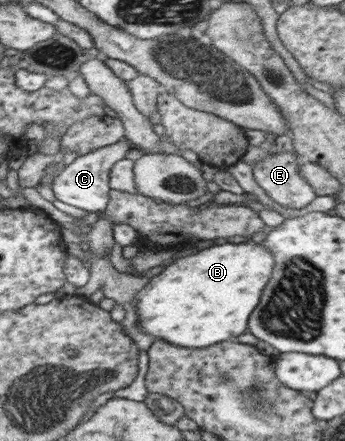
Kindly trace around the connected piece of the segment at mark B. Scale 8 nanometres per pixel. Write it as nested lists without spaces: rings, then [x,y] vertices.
[[[253,242],[213,244],[188,256],[177,258],[151,277],[149,283],[145,283],[131,299],[137,312],[137,326],[141,332],[153,336],[153,339],[159,338],[169,344],[186,348],[207,347],[220,343],[221,340],[240,336],[245,331],[245,321],[249,313],[259,303],[261,289],[271,277],[273,261],[273,252],[269,248]]]

